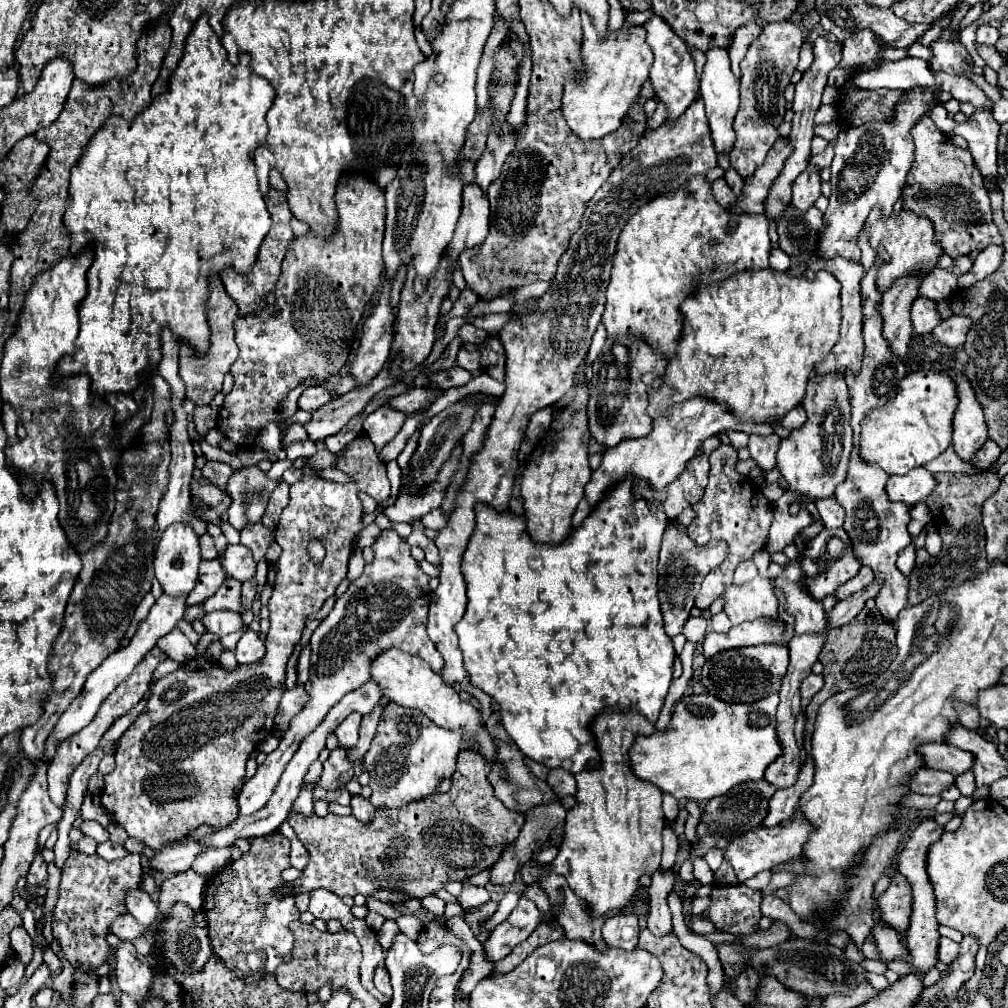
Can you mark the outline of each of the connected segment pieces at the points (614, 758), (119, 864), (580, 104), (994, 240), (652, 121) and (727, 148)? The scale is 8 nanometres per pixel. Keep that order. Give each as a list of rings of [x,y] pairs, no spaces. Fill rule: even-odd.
[[[616,709],[602,711],[592,721],[592,735],[596,749],[600,751],[600,767],[590,767],[576,779],[576,807],[566,815],[564,841],[558,857],[548,869],[568,879],[568,885],[588,901],[592,917],[602,917],[608,911],[626,907],[638,887],[638,879],[644,873],[654,873],[662,855],[662,791],[638,779],[630,771],[628,749],[636,735],[652,735],[656,727],[642,715],[628,715]],[[628,717],[632,717],[628,721]]]
[[[72,849],[72,855],[68,857],[68,861],[62,867],[62,879],[60,879],[60,897],[58,903],[54,907],[54,937],[58,939],[62,951],[66,953],[68,961],[76,967],[78,963],[84,963],[88,967],[98,967],[106,961],[108,953],[110,953],[110,945],[106,943],[106,935],[110,933],[110,923],[118,917],[126,913],[124,907],[124,897],[126,891],[140,887],[142,881],[142,865],[140,865],[140,855],[130,853],[124,859],[116,859],[116,861],[106,861],[100,855],[84,855],[78,849]]]
[[[582,15],[582,29],[582,59],[588,71],[584,75],[578,73],[576,81],[566,83],[562,115],[582,141],[590,141],[604,137],[622,125],[630,105],[640,95],[642,83],[648,79],[648,71],[652,67],[652,49],[646,43],[646,31],[642,25],[630,25],[618,31],[606,29],[606,35],[598,35],[588,15]]]
[[[930,117],[920,119],[912,129],[916,159],[908,171],[908,181],[902,189],[904,209],[920,217],[928,217],[936,229],[936,241],[952,257],[962,253],[982,251],[988,245],[1002,245],[998,227],[992,221],[990,197],[984,189],[982,175],[968,149],[958,149]]]
[[[658,103],[654,115],[648,119],[648,127],[650,127],[650,129],[656,129],[656,127],[660,127],[666,119],[668,119],[668,111],[666,111],[666,107],[662,107],[662,103]]]
[[[710,47],[706,51],[706,63],[704,63],[702,79],[700,79],[700,91],[702,91],[702,101],[706,107],[706,117],[708,117],[708,123],[712,129],[716,153],[730,153],[732,145],[736,141],[732,123],[734,123],[734,115],[738,111],[738,105],[740,105],[738,87],[740,87],[740,79],[730,69],[728,49],[726,47]]]

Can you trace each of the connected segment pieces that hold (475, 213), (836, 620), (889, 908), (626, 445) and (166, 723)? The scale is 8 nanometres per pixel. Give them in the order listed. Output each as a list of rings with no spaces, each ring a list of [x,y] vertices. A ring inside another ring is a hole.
[[[476,183],[464,185],[462,195],[462,215],[458,219],[454,239],[448,245],[450,261],[456,261],[458,255],[474,245],[480,245],[488,235],[488,197],[486,191],[480,191]]]
[[[874,581],[874,583],[870,583],[868,587],[864,587],[864,591],[858,591],[856,595],[852,595],[852,597],[848,597],[848,599],[844,599],[844,601],[838,601],[836,607],[828,613],[830,629],[842,627],[844,623],[852,621],[852,619],[860,613],[860,609],[864,609],[864,603],[866,603],[868,599],[874,599],[874,597],[878,595],[880,587],[882,587],[882,583],[880,583],[880,581]]]
[[[898,871],[890,877],[888,889],[878,897],[882,919],[892,925],[900,935],[906,935],[912,913],[912,889],[910,883]]]
[[[686,399],[684,403],[672,405],[666,417],[656,419],[652,431],[646,437],[624,439],[616,447],[606,449],[600,469],[592,473],[592,479],[586,485],[586,499],[594,507],[604,497],[608,487],[620,481],[628,471],[632,473],[632,477],[640,477],[648,481],[650,487],[662,489],[670,485],[682,473],[682,469],[686,467],[686,461],[692,459],[692,455],[696,455],[700,443],[706,437],[718,435],[722,431],[744,431],[748,435],[774,433],[774,429],[769,424],[736,423],[736,419],[732,419],[732,411],[728,411],[726,407],[720,407],[720,403],[712,403],[710,399]]]
[[[366,435],[356,437],[342,451],[336,469],[354,477],[356,483],[330,483],[320,479],[314,469],[304,467],[304,477],[298,483],[290,485],[290,503],[284,507],[274,531],[274,539],[282,547],[282,555],[276,563],[276,587],[268,605],[270,633],[266,641],[266,657],[254,665],[240,665],[236,671],[226,671],[218,663],[208,661],[206,657],[194,657],[186,661],[178,671],[162,679],[154,679],[150,685],[150,699],[146,707],[118,741],[118,749],[114,755],[116,769],[104,775],[102,805],[110,813],[110,817],[128,831],[130,837],[142,841],[154,851],[160,851],[160,847],[168,841],[188,837],[190,831],[194,831],[202,823],[224,829],[238,817],[234,787],[244,779],[246,761],[250,759],[250,753],[274,729],[276,709],[284,693],[286,663],[302,637],[306,617],[316,613],[324,605],[324,601],[334,595],[336,587],[346,579],[348,559],[354,549],[354,537],[362,531],[364,511],[358,493],[366,491],[376,501],[386,501],[390,497],[386,465],[378,459],[372,441]],[[314,533],[324,533],[320,537],[326,547],[326,559],[322,561],[322,565],[316,565],[308,559],[306,547]]]

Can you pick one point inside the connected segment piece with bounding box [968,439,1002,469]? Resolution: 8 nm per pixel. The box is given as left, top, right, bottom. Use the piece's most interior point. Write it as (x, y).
(989, 452)

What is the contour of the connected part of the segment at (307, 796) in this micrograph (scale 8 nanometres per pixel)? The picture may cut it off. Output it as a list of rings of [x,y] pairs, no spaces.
[[[306,785],[302,791],[300,791],[300,797],[296,799],[294,803],[294,811],[300,811],[304,815],[310,815],[312,813],[312,791],[314,791],[314,785]]]

